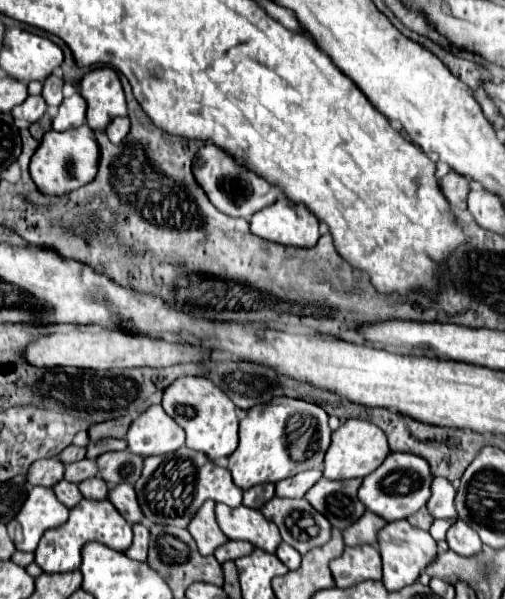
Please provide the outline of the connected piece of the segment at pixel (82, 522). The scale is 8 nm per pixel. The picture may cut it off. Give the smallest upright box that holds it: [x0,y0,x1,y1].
[34,499,132,573]

